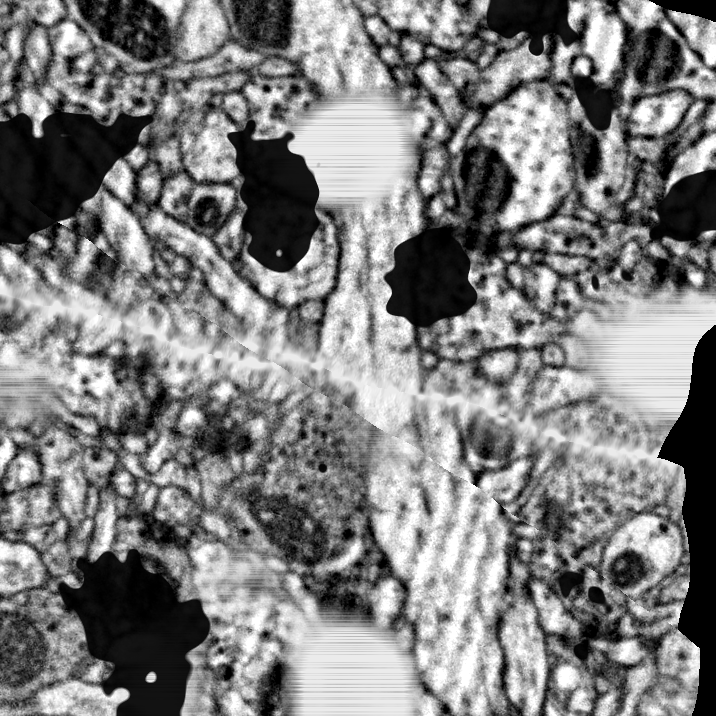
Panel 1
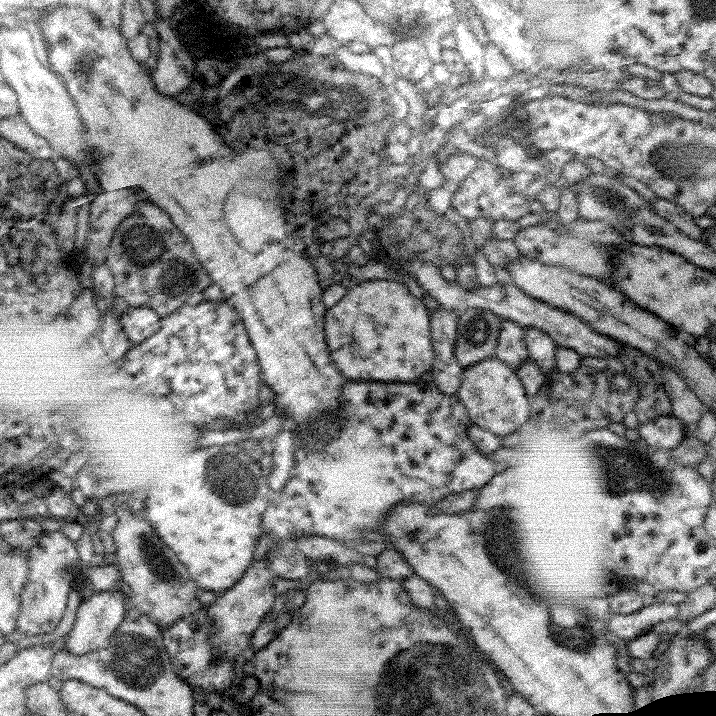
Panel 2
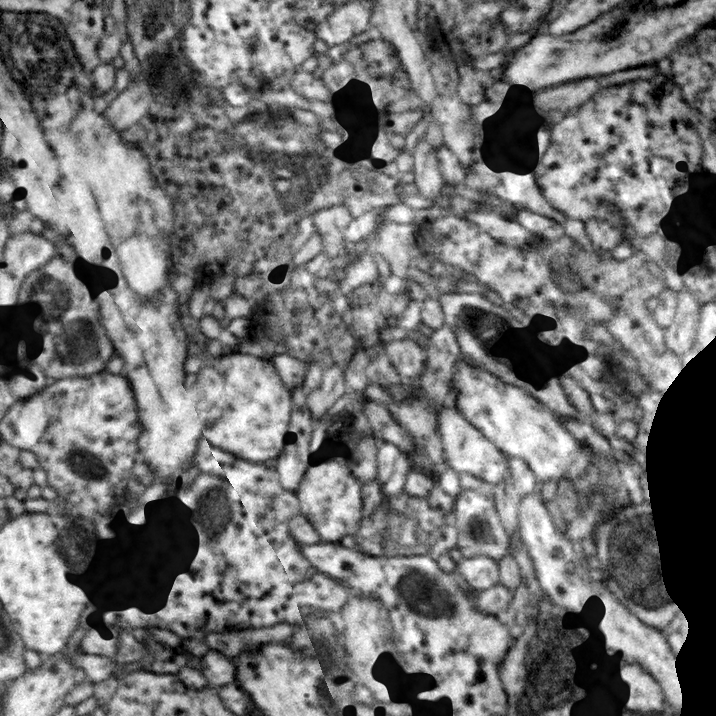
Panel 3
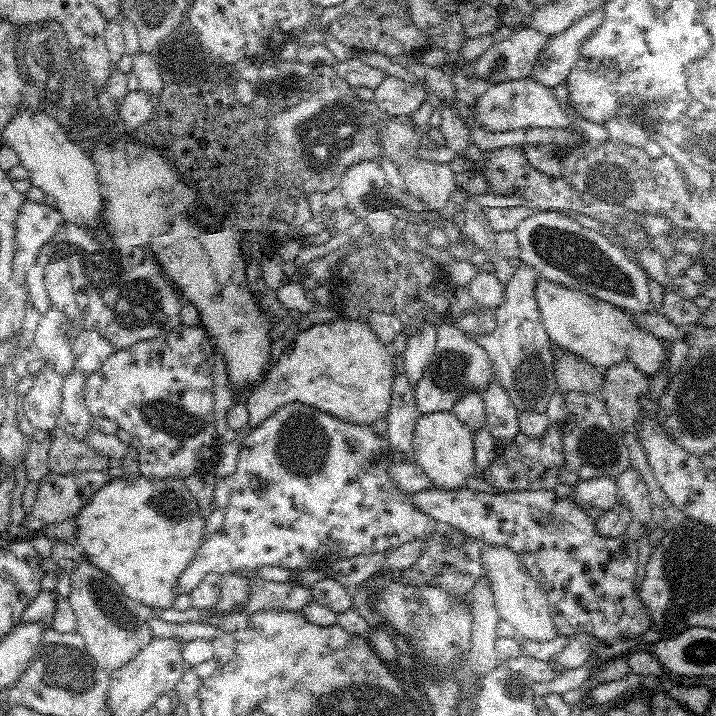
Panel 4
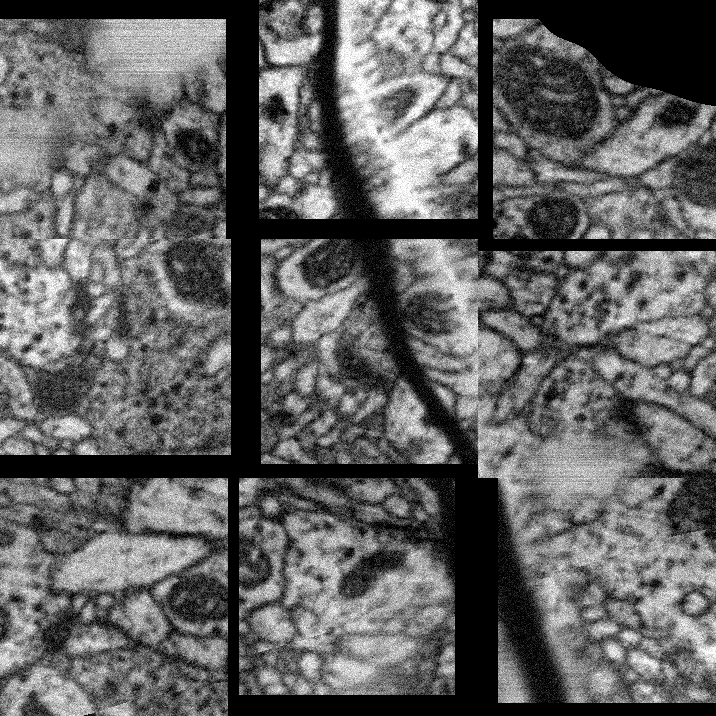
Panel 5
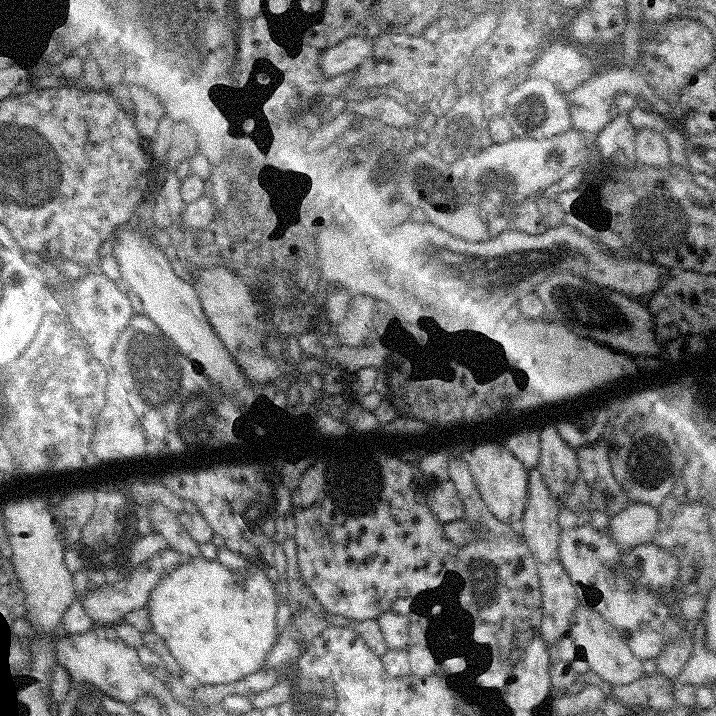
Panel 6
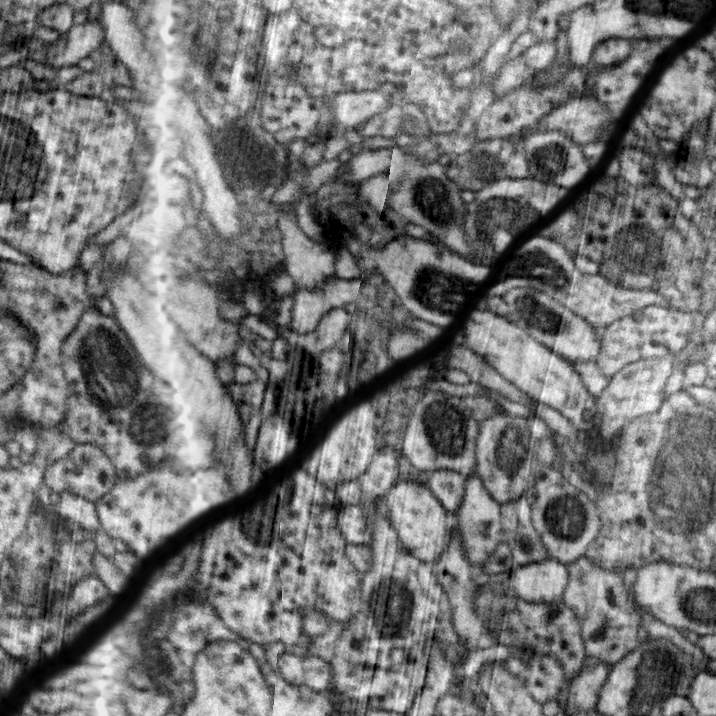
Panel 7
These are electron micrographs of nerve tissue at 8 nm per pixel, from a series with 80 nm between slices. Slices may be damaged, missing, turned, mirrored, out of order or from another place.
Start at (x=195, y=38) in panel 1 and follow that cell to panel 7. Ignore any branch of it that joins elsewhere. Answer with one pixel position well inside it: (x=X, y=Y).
(x=510, y=699)

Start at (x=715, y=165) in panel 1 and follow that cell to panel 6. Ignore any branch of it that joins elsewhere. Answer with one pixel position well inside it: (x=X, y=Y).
(x=101, y=661)

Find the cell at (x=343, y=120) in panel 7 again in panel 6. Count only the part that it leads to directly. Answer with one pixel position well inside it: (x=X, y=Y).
(x=351, y=54)

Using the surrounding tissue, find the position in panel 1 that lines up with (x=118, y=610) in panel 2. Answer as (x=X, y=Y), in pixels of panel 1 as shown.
(x=644, y=110)

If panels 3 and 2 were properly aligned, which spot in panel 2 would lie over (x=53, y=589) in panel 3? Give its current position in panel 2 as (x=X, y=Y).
(x=216, y=526)

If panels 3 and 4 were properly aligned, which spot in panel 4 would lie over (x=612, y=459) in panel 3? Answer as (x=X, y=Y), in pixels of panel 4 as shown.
(x=714, y=354)

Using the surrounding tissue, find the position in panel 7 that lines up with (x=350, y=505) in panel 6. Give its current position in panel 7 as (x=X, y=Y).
(x=257, y=537)

